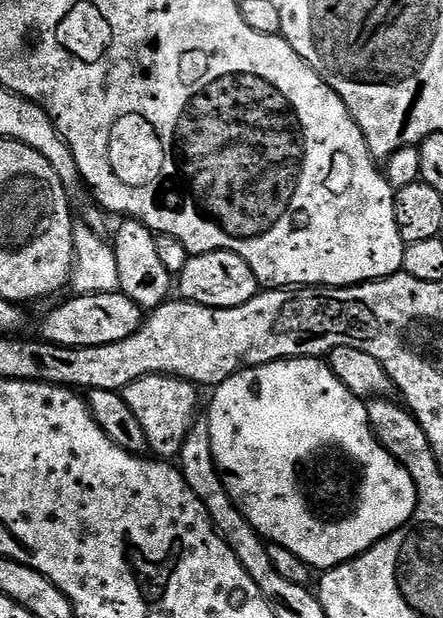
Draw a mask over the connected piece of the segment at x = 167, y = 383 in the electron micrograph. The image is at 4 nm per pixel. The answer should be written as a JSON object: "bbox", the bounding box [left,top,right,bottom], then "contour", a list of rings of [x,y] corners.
{"bbox":[122,375,201,460],"contour":[[[147,375],[126,385],[122,394],[126,405],[130,407],[130,413],[138,417],[138,422],[146,433],[148,451],[157,460],[175,460],[182,445],[188,440],[192,424],[198,419],[196,406],[200,403],[201,392],[196,384],[188,383],[184,379],[175,379],[173,375]]]}

